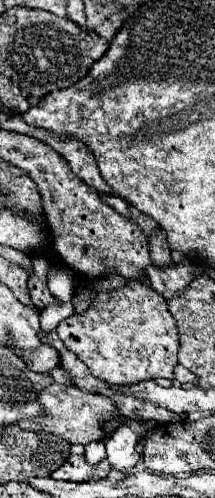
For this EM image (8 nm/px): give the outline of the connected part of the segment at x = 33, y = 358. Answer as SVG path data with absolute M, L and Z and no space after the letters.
M41 344L41 346L37 346L37 350L29 350L29 354L25 354L25 358L27 358L25 364L29 370L40 374L49 372L59 364L59 354L49 344Z

